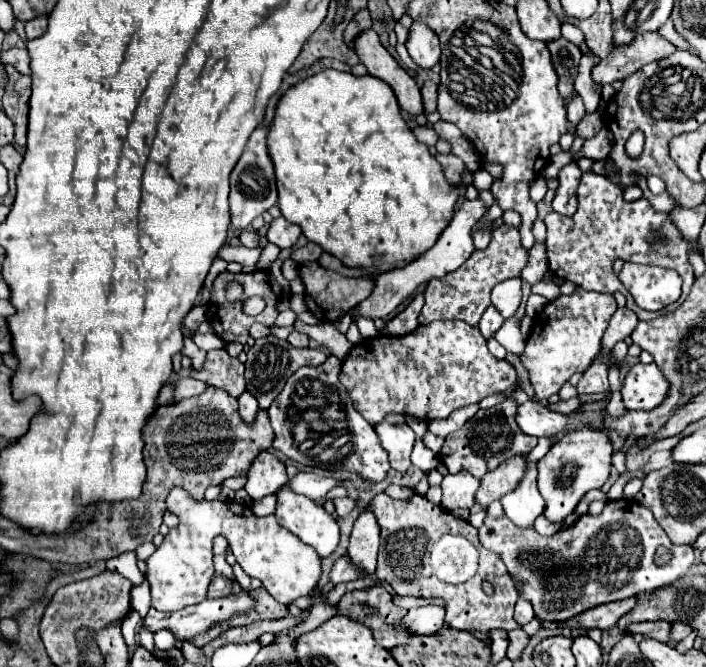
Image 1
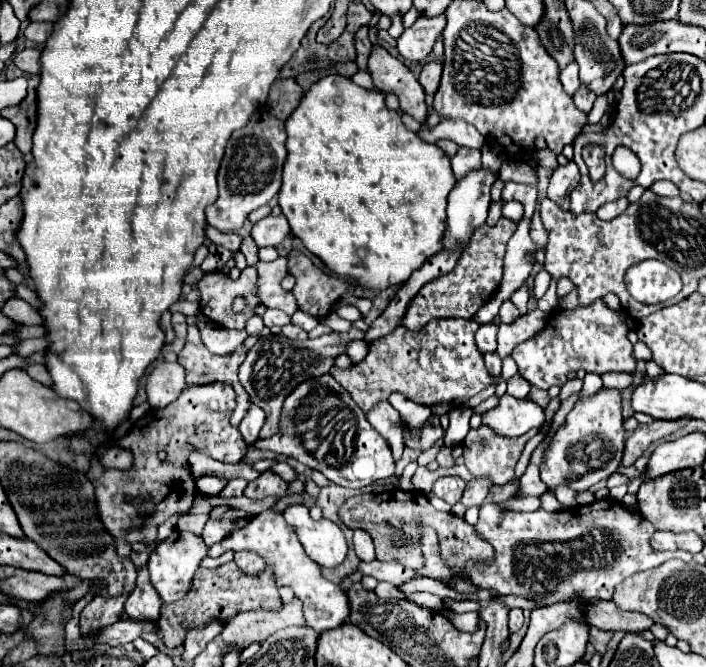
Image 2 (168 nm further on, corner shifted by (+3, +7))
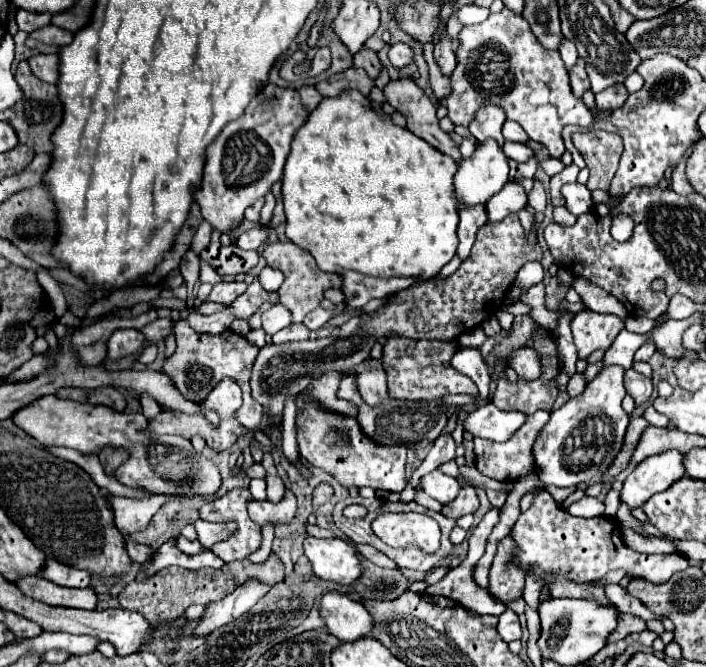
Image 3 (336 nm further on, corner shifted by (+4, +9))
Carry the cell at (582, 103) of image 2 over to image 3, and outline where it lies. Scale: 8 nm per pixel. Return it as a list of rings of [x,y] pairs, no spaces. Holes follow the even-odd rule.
[[[579,58],[577,64],[571,68],[569,72],[571,76],[571,90],[577,98],[581,98],[587,90],[589,90],[589,80],[587,80],[587,74],[585,74],[585,60]]]

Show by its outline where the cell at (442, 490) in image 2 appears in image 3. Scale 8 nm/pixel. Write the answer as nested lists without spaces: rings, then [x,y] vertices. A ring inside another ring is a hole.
[[[439,470],[423,476],[421,480],[423,480],[425,492],[427,492],[431,498],[439,500],[441,504],[447,504],[447,502],[455,500],[455,496],[457,496],[459,490],[461,490],[461,484],[459,484],[453,476],[447,476],[447,474],[439,472]]]

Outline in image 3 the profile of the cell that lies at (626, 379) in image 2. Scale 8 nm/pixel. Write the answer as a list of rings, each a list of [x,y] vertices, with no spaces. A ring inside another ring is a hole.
[[[633,368],[625,370],[625,388],[627,388],[627,394],[633,396],[633,400],[637,404],[645,402],[651,398],[651,392],[653,392],[653,384],[651,384],[651,378],[645,378],[641,374],[637,374]]]

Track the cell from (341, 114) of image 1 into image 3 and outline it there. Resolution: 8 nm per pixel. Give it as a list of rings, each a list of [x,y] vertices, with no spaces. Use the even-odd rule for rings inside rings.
[[[343,92],[343,96],[337,96],[337,98],[323,98],[321,102],[319,102],[319,106],[315,108],[315,110],[311,110],[309,112],[309,116],[307,116],[307,120],[305,120],[305,124],[303,124],[303,128],[299,128],[299,132],[295,132],[295,140],[291,142],[291,154],[289,154],[289,158],[287,158],[287,164],[285,164],[285,172],[283,172],[283,204],[285,204],[285,216],[287,216],[287,230],[285,230],[285,234],[289,236],[289,240],[291,242],[295,242],[299,248],[303,248],[303,250],[307,250],[313,258],[315,258],[315,262],[317,262],[317,266],[321,268],[321,270],[325,270],[325,272],[335,272],[335,274],[339,274],[341,278],[345,278],[345,270],[353,270],[353,272],[359,272],[359,274],[355,274],[355,278],[351,280],[351,282],[357,282],[357,284],[361,284],[363,282],[363,290],[361,290],[361,286],[359,286],[359,290],[343,290],[345,292],[345,296],[347,296],[347,304],[349,306],[365,306],[371,298],[385,298],[385,296],[389,296],[389,294],[395,294],[395,292],[399,292],[399,290],[405,290],[405,288],[409,288],[413,282],[415,282],[415,278],[423,278],[423,280],[427,280],[427,278],[431,278],[431,276],[435,276],[453,256],[455,256],[455,252],[457,252],[457,247],[459,244],[458,236],[457,236],[457,226],[459,223],[459,215],[457,209],[457,201],[453,198],[453,176],[455,176],[455,172],[457,172],[457,168],[462,161],[462,159],[471,156],[476,150],[476,143],[469,139],[463,139],[463,142],[460,144],[460,153],[461,160],[460,162],[455,162],[455,160],[451,160],[447,154],[441,154],[437,148],[433,148],[431,144],[427,144],[425,140],[421,140],[419,136],[415,136],[415,134],[411,134],[407,128],[401,128],[401,126],[395,126],[393,122],[391,122],[391,116],[381,116],[379,112],[375,112],[373,108],[371,108],[371,102],[369,102],[369,98],[367,96],[363,96],[361,92]],[[367,276],[373,280],[371,282],[371,286],[367,286]],[[365,278],[365,280],[363,280]]]

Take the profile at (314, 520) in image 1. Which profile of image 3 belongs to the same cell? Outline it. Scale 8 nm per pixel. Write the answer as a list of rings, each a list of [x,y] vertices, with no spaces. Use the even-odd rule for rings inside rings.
[[[307,536],[303,548],[305,556],[313,564],[313,572],[319,578],[335,580],[339,584],[351,584],[361,574],[355,550],[341,538]]]

